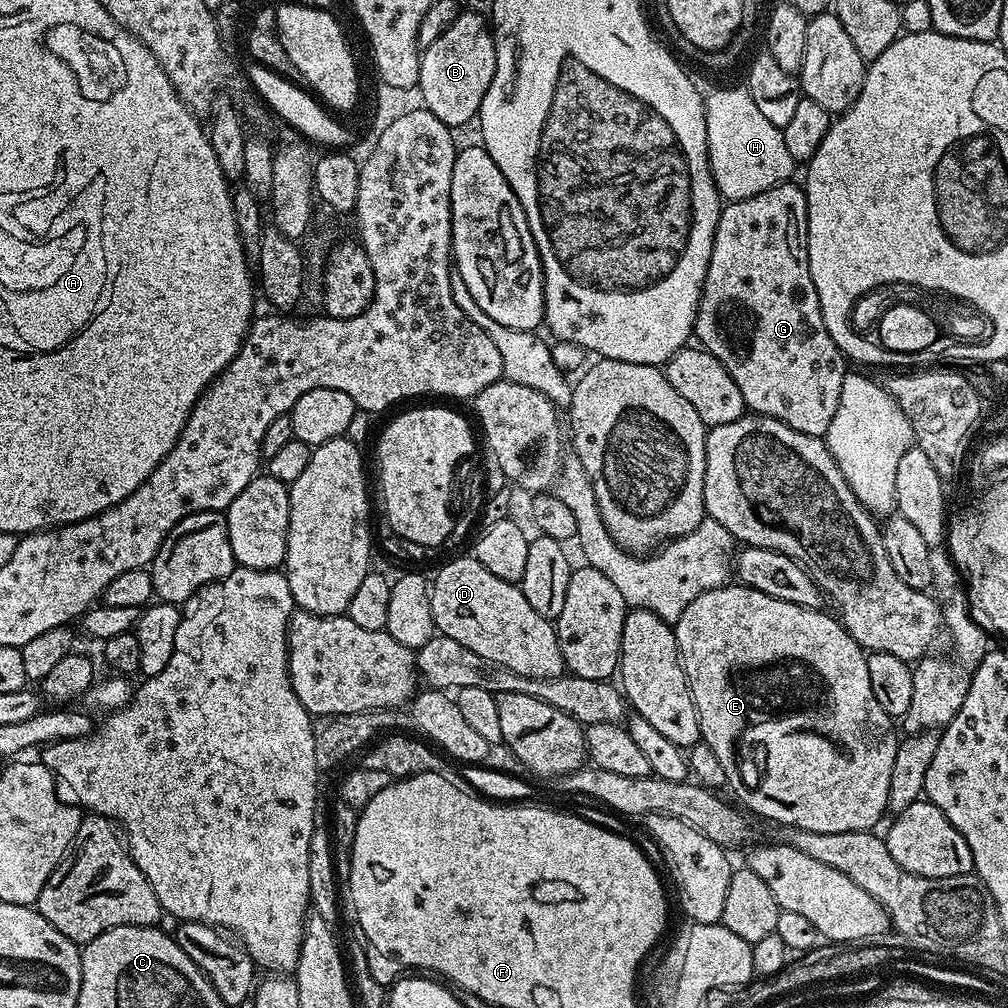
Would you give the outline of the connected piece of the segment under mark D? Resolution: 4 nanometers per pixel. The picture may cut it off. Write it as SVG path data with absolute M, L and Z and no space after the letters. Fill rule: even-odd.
M465 554L442 565L436 581L431 581L430 591L432 617L439 635L462 642L466 650L474 650L474 654L482 654L482 658L498 662L514 670L514 674L530 678L565 675L555 623L542 618L542 614L526 602L526 594L519 586L490 574L475 556Z

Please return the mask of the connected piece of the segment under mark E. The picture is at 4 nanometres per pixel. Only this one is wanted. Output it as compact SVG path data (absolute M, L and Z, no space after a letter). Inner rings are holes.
M727 582L721 588L699 594L694 602L682 611L681 618L675 622L674 627L680 660L684 663L684 673L698 714L701 741L710 746L710 750L714 750L718 762L722 762L722 770L726 770L727 787L736 791L737 798L741 800L739 803L749 813L757 812L768 820L777 820L780 826L822 834L867 832L877 827L875 824L883 818L884 812L889 811L890 773L894 770L898 735L896 736L895 730L892 729L893 717L888 716L875 697L867 669L868 657L865 649L861 648L858 642L854 642L854 638L835 615L827 616L820 608L807 608L794 602L770 598L770 594L762 594L739 582Z

